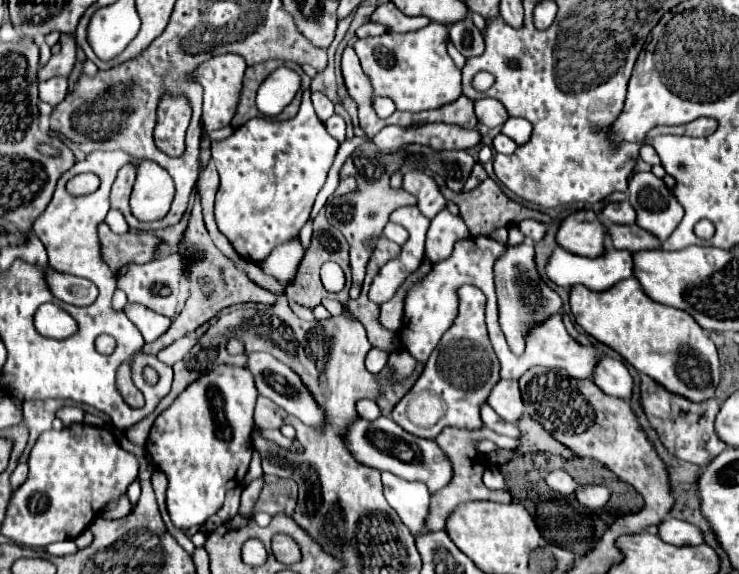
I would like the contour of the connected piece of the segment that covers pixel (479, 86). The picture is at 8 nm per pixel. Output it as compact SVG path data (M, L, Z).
M479 72L477 76L475 76L475 80L473 80L473 86L475 86L475 90L481 90L481 92L485 92L485 90L489 90L495 82L493 82L495 78L491 76L491 74L487 74L487 72Z

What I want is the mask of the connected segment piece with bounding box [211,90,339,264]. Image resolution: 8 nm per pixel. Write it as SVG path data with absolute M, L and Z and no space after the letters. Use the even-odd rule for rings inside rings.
M305 90L301 108L297 116L291 120L277 122L277 120L257 116L251 118L247 124L239 126L229 138L211 142L211 156L221 178L221 186L214 206L217 228L233 244L235 252L241 258L251 260L255 264L263 262L273 252L273 248L299 236L301 228L309 220L313 202L327 180L327 174L331 170L331 164L339 148L337 140L327 134L323 122L315 116L309 96L311 92Z

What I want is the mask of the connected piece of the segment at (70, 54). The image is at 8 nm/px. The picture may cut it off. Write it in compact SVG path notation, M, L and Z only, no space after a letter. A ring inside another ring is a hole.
M61 34L61 52L53 54L45 66L39 66L39 74L37 74L39 82L51 76L69 76L75 64L75 48L77 48L75 38Z

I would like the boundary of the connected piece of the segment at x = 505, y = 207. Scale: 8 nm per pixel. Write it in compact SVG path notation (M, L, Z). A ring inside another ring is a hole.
M491 178L483 180L483 182L481 182L475 190L471 190L469 194L463 194L463 192L455 194L455 192L451 192L449 188L441 188L441 192L443 192L445 198L453 200L453 202L459 206L461 218L465 220L465 224L467 224L471 236L491 234L491 232L497 230L497 228L509 226L511 222L521 222L521 220L525 220L525 218L535 218L535 220L541 220L541 222L549 222L549 218L547 218L545 214L541 214L541 212L537 212L537 210L531 210L531 208L525 208L525 206L513 202L511 198L507 198L507 196L503 194L503 190L497 186L497 182L491 180Z

